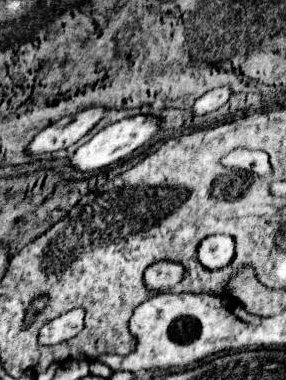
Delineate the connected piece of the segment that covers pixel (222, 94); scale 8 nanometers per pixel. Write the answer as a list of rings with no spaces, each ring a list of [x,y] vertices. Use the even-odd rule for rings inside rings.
[[[220,87],[220,89],[208,91],[195,101],[194,115],[202,116],[217,110],[229,100],[229,97],[230,89],[228,87]]]

